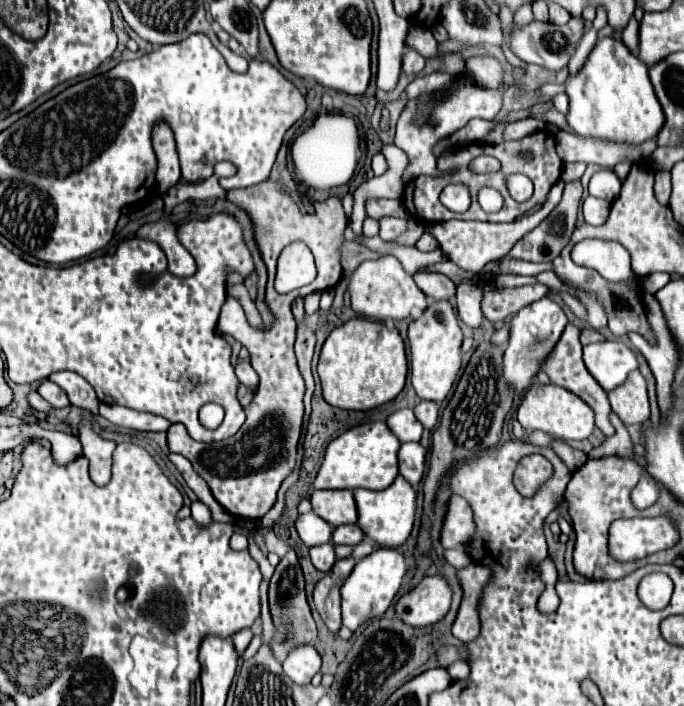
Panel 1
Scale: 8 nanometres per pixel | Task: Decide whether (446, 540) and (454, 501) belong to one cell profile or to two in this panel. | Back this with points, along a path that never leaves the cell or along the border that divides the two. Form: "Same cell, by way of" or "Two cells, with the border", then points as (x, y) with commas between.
Same cell, by way of (453, 521)

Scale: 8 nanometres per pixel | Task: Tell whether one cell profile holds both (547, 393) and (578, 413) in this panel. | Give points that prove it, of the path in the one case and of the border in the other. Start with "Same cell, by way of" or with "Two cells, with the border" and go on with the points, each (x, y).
Same cell, by way of (570, 418)

